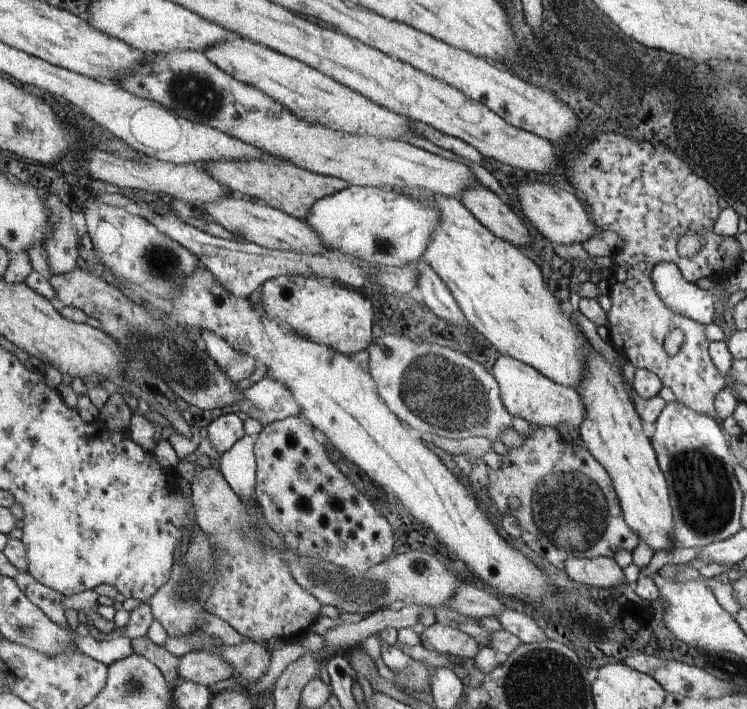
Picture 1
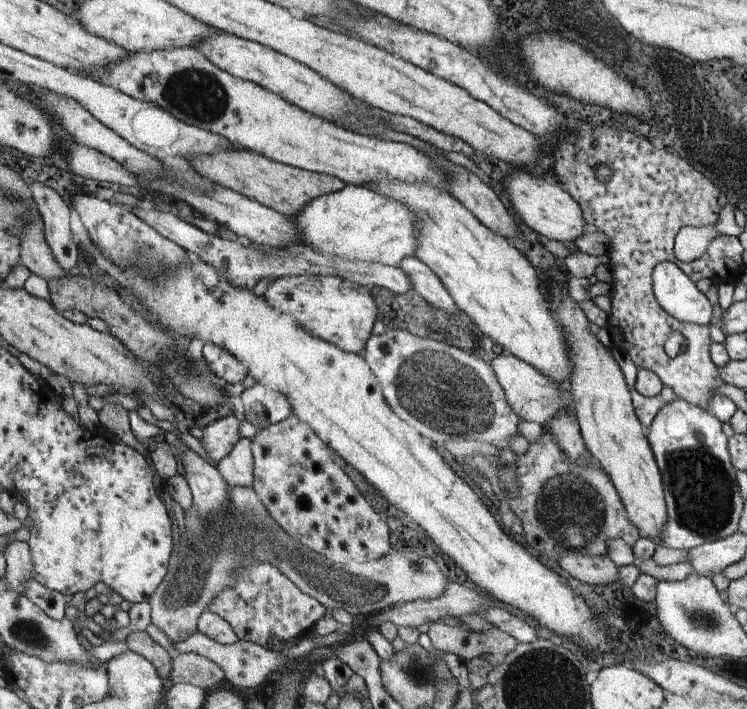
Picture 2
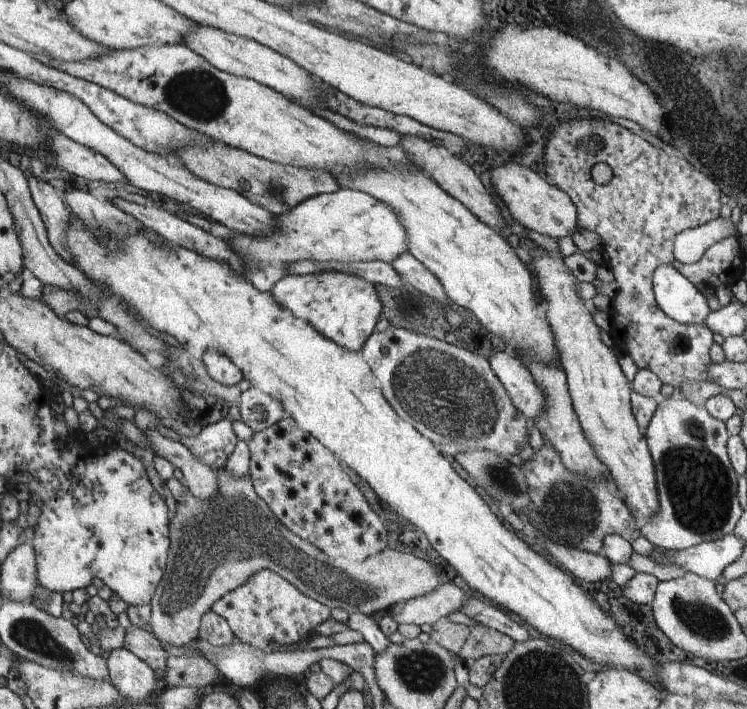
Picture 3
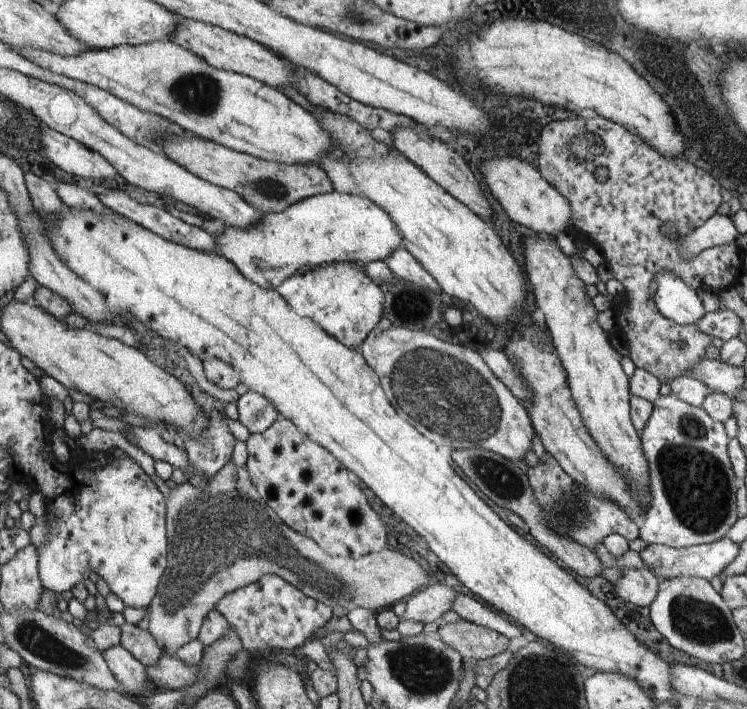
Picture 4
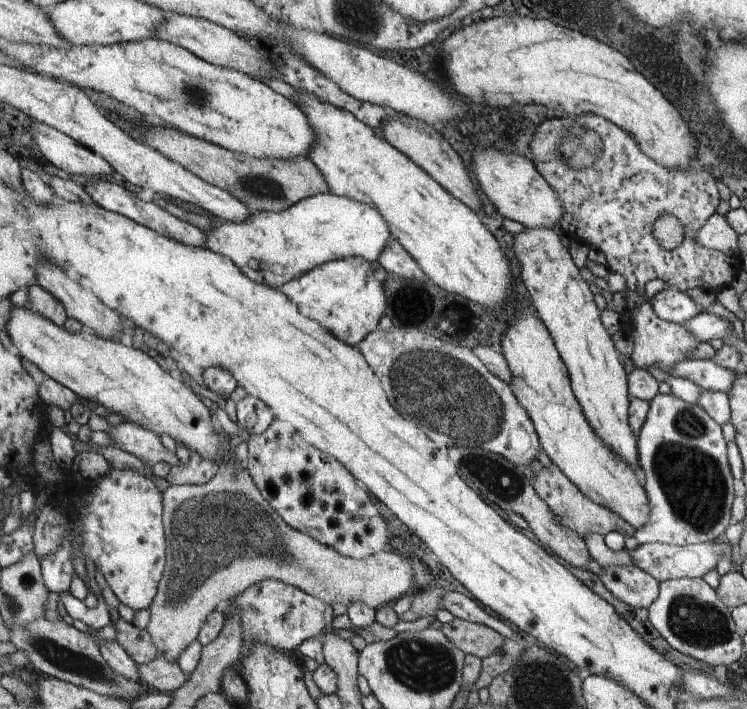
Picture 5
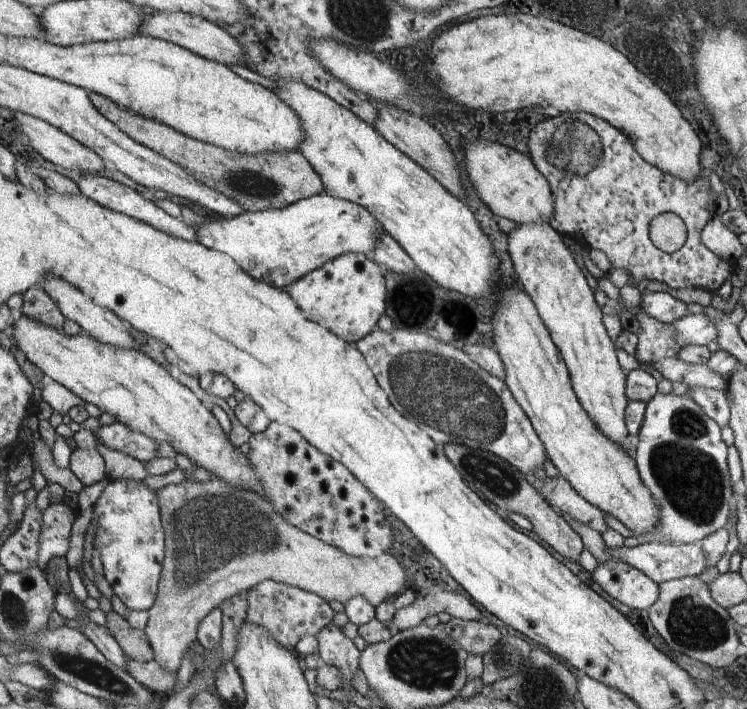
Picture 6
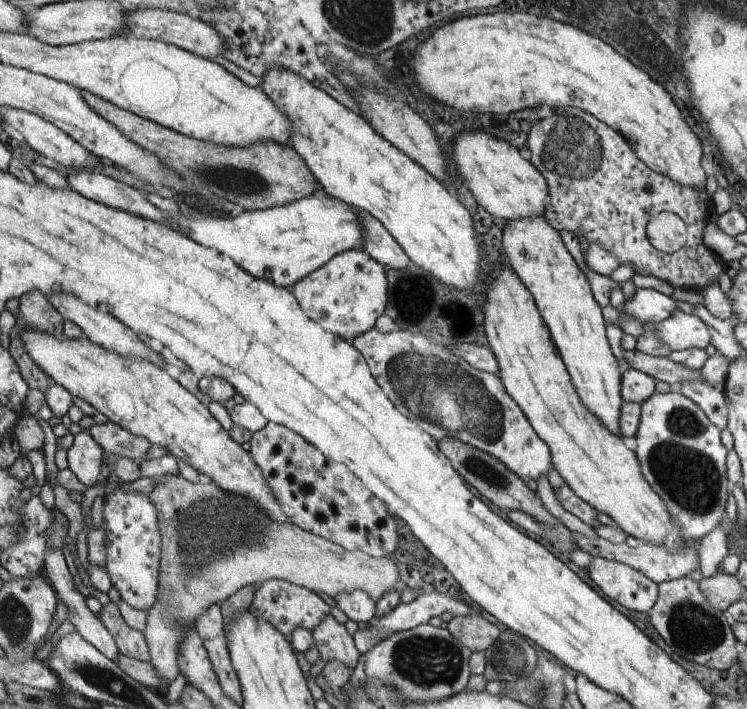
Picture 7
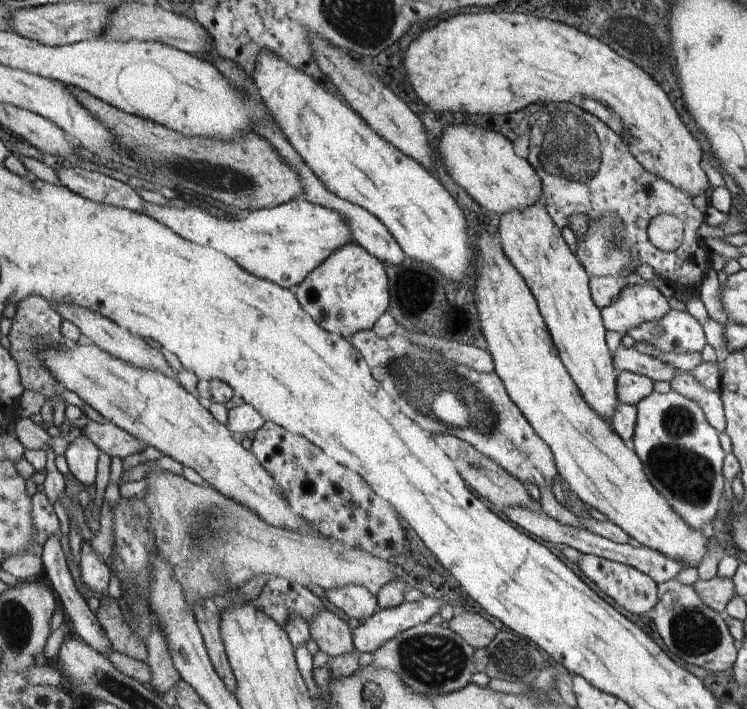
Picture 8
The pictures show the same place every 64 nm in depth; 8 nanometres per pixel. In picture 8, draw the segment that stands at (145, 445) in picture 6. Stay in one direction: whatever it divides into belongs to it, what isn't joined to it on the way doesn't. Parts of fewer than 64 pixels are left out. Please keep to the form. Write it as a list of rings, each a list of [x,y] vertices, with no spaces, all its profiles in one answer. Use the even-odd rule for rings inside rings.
[[[88,420],[82,435],[88,440],[92,440],[98,450],[108,454],[108,456],[118,456],[124,459],[130,454],[138,454],[142,450],[143,442],[132,438],[128,432],[124,432],[119,426],[114,426],[111,422],[97,423]]]

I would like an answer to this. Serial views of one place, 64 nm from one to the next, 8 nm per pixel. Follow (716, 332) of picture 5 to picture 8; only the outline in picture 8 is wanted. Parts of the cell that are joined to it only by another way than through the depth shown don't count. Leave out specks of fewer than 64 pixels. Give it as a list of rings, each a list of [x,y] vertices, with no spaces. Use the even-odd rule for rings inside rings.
[[[670,309],[660,320],[650,320],[628,330],[636,342],[648,342],[662,353],[701,352],[706,342],[702,325],[686,311]]]

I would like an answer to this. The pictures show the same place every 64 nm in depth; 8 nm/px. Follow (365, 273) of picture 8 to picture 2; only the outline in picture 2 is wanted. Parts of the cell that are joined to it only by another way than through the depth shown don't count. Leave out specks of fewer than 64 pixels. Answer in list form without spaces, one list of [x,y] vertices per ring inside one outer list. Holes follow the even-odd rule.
[[[288,275],[278,277],[270,284],[264,296],[272,304],[272,308],[276,308],[285,317],[294,319],[298,325],[311,332],[312,336],[318,336],[330,344],[335,344],[348,353],[362,354],[370,339],[372,326],[376,322],[376,304],[370,296],[368,287],[336,276]]]

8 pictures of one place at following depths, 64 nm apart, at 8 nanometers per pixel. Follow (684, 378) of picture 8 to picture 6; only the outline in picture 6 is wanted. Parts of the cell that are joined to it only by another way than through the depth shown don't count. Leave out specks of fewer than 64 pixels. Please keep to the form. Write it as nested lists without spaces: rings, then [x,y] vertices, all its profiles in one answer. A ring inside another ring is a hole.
[[[690,386],[690,396],[720,428],[728,425],[730,420],[730,403],[725,391],[704,386]]]

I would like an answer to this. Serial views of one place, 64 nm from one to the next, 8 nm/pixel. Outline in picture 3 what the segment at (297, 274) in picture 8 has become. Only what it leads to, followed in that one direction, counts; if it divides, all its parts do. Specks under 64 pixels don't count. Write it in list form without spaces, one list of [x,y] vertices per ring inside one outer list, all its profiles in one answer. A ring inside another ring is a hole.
[[[339,189],[333,193],[322,193],[311,199],[304,200],[299,206],[292,208],[286,214],[274,214],[274,230],[268,236],[248,236],[246,234],[234,233],[234,237],[228,240],[234,254],[240,258],[244,266],[244,276],[247,280],[256,284],[260,292],[272,290],[283,276],[288,275],[288,266],[300,260],[306,260],[309,256],[316,262],[370,262],[384,261],[392,264],[402,252],[408,251],[408,233],[404,225],[400,224],[400,217],[388,204],[372,198],[369,194],[359,190]]]

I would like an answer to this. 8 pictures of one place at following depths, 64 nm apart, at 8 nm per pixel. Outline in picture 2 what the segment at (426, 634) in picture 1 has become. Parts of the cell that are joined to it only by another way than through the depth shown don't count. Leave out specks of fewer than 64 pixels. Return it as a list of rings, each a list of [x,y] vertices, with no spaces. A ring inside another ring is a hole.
[[[442,619],[429,623],[427,634],[434,648],[444,653],[452,652],[465,662],[487,654],[507,655],[519,643],[513,636],[496,627],[474,632],[462,626],[450,626]]]

